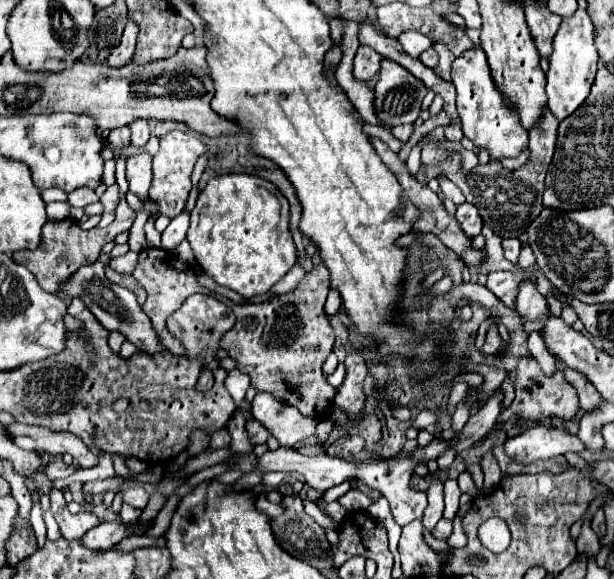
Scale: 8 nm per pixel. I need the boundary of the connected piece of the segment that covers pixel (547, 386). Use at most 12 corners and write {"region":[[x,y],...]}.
{"region":[[534,357],[518,363],[506,409],[526,423],[572,419],[578,395],[562,371],[546,377]]}

